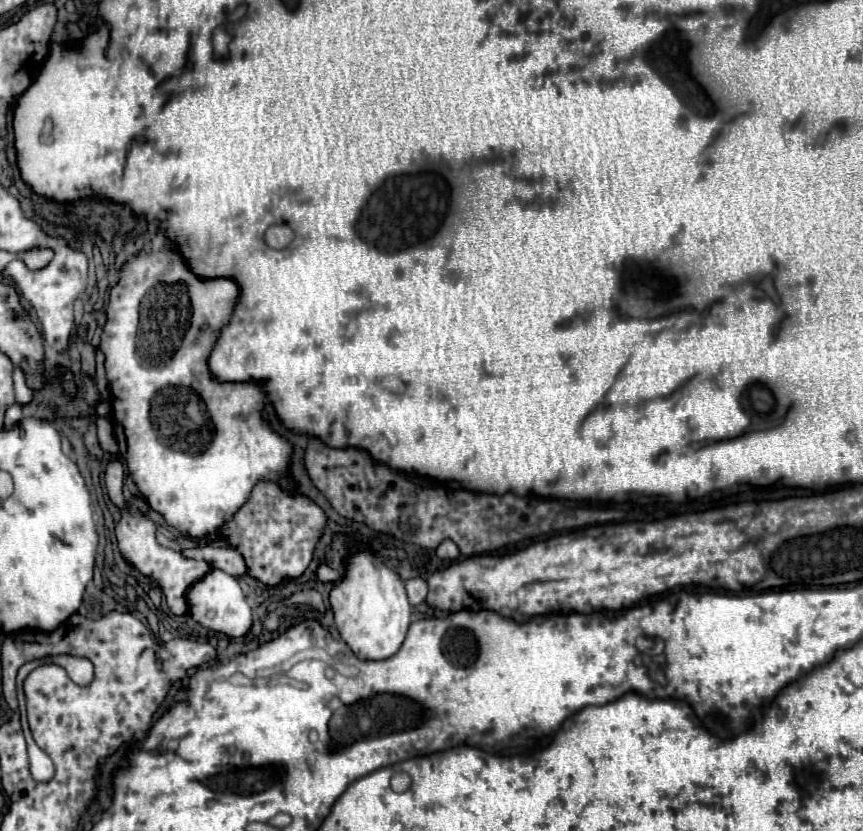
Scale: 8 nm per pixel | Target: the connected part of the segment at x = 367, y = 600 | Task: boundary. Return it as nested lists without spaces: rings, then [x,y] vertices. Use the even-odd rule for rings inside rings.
[[[367,549],[351,555],[347,561],[347,573],[343,581],[333,587],[329,601],[341,639],[363,661],[381,661],[393,657],[393,653],[401,649],[411,625],[411,605],[403,581],[397,573],[381,565]]]

